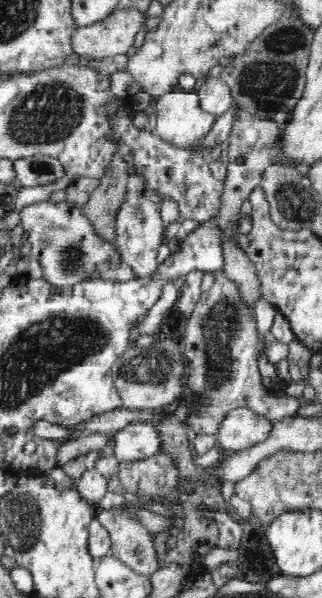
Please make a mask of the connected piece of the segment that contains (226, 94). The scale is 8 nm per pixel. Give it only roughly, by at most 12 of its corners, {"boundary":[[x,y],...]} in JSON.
{"boundary":[[221,79],[207,80],[197,92],[200,109],[217,118],[233,108]]}

